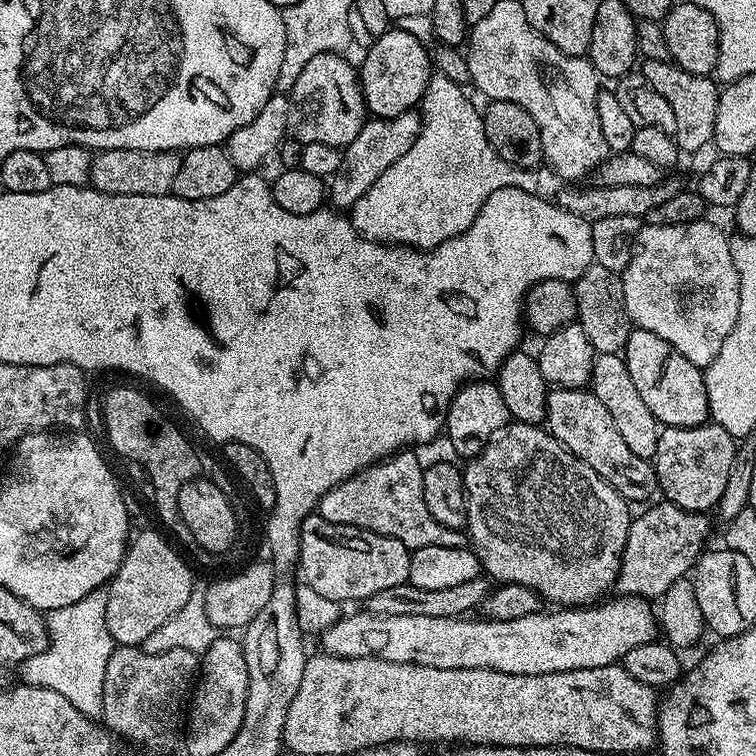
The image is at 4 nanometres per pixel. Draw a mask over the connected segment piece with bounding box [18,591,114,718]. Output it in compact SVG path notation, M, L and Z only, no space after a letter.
M103 591L86 594L86 598L78 598L70 606L62 606L58 610L47 613L48 648L34 654L19 665L23 683L38 686L46 690L54 690L62 694L66 702L78 706L82 714L93 718L104 715L104 679L106 678L106 662L110 662L110 654L114 641L110 630L106 630L106 595Z

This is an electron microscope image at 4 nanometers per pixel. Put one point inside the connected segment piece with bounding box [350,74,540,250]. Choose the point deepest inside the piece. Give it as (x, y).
(433, 193)

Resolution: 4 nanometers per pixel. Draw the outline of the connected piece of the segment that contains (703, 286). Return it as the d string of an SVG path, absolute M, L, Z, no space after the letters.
M708 218L686 222L678 226L645 223L632 244L632 257L622 274L622 279L624 281L626 310L630 314L635 327L642 330L650 330L650 334L658 334L658 338L663 338L665 342L670 342L670 346L674 346L674 350L678 350L678 354L682 354L682 358L690 358L690 362L694 362L694 366L698 366L701 370L708 368L710 362L714 362L714 358L718 358L718 350L722 350L722 342L726 342L726 334L730 334L730 330L734 330L734 322L738 322L740 283L738 282L738 270L734 270L732 242L729 233L726 234L718 225L711 224Z

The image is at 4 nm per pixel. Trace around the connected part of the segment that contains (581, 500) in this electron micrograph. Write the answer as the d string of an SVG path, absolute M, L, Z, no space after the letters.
M509 423L479 456L465 464L468 465L463 465L462 471L464 496L468 499L466 532L481 569L493 581L533 588L541 601L549 600L552 606L588 606L615 585L634 519L633 513L628 513L629 501L590 470L586 462L562 447L551 432L539 424Z

